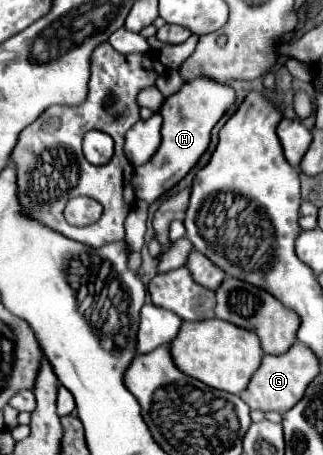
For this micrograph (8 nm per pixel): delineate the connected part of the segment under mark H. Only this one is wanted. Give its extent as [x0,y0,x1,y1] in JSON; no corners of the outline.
[133,78,235,204]

